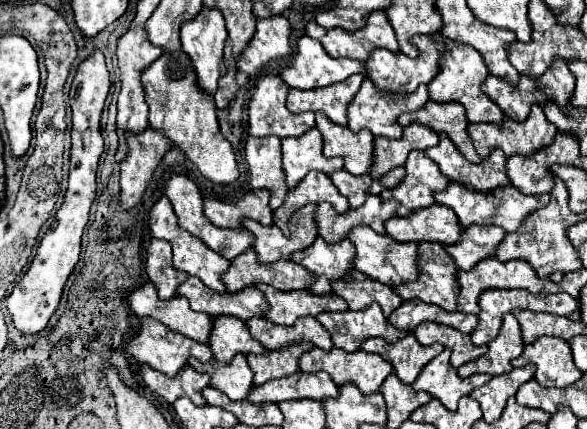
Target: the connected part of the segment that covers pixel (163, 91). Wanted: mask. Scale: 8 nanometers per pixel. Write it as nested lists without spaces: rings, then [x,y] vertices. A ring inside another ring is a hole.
[[[186,53],[162,55],[156,59],[142,73],[142,85],[146,91],[146,103],[150,107],[150,127],[162,131],[164,137],[174,143],[174,147],[184,151],[184,155],[208,181],[218,185],[234,183],[238,179],[234,151],[218,129],[214,101],[210,101],[210,97],[202,97],[202,93],[194,89],[194,69],[190,69],[190,59],[186,59]]]

